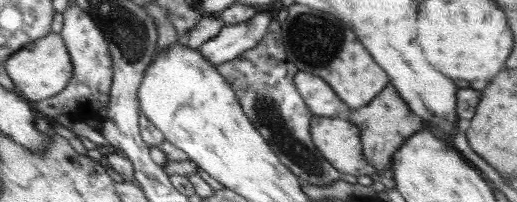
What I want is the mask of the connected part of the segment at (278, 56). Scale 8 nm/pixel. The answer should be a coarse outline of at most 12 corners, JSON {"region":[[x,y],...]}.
{"region":[[281,23],[217,66],[302,184],[341,173],[313,141]]}

